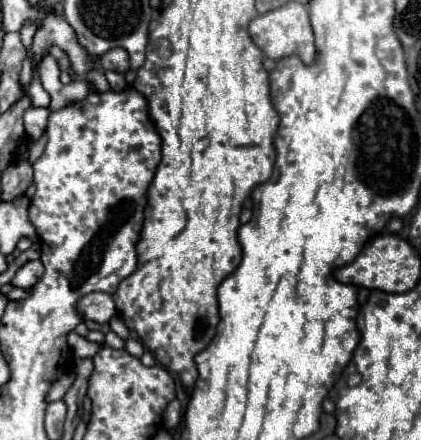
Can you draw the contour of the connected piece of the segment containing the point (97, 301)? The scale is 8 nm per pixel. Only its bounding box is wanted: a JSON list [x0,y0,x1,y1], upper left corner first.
[77,293,117,323]

